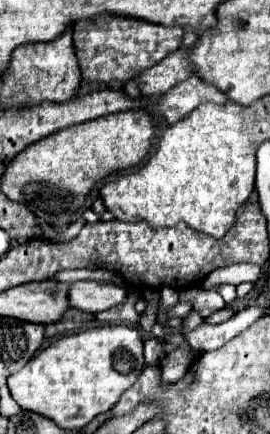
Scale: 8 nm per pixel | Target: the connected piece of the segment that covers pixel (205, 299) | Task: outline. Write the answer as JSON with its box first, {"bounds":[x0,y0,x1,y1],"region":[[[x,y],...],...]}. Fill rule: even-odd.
{"bounds":[179,288,225,318],"region":[[[187,288],[179,294],[181,302],[193,302],[193,310],[197,310],[203,318],[211,316],[213,312],[225,308],[225,300],[217,290],[201,290],[201,288]]]}

